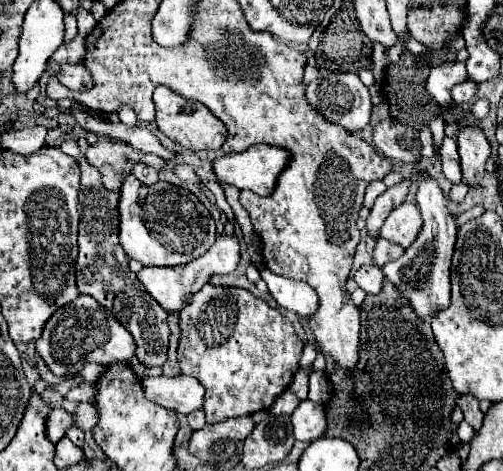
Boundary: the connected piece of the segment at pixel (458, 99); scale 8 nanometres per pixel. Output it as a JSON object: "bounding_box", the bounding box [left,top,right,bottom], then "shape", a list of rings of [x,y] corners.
{"bounding_box":[451,79,477,103],"shape":[[[467,79],[467,81],[463,81],[451,89],[451,97],[455,103],[467,103],[467,101],[475,99],[475,91],[477,91],[477,83]]]}

